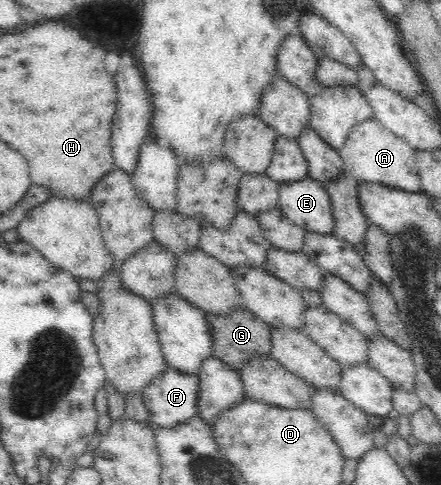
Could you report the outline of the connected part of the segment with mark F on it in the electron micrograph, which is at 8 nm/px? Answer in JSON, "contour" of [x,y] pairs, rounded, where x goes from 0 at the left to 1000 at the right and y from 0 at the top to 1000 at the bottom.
{"contour":[[[379,757],[324,802],[338,866],[354,880],[381,885],[449,858],[449,808],[449,773],[413,771]]]}

